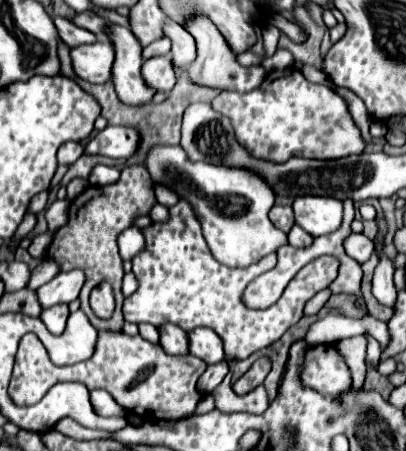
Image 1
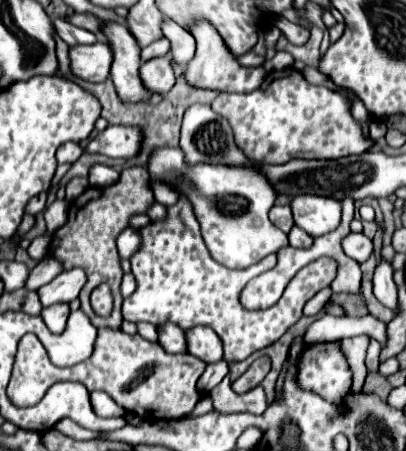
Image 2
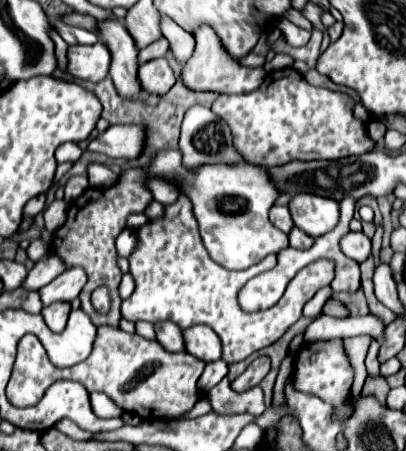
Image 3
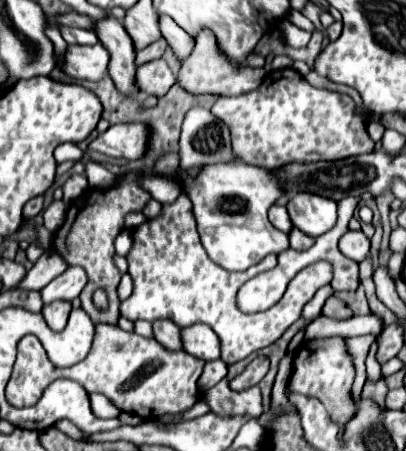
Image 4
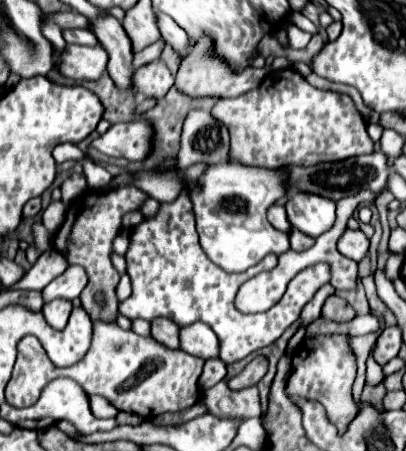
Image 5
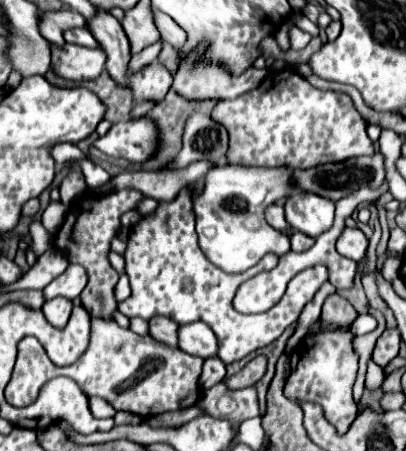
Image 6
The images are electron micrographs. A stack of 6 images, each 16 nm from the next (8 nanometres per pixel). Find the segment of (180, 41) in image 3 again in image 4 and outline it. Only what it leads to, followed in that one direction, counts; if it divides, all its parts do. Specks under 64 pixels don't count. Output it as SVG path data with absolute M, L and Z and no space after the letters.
M160 14L160 30L162 30L162 36L168 40L176 58L184 62L192 54L194 38L188 36L188 32L184 32L170 16L164 16L164 14Z

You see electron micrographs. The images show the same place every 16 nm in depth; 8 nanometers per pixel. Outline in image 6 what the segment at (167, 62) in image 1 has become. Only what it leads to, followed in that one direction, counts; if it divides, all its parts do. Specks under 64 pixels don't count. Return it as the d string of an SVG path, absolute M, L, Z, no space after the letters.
M152 62L144 68L140 68L132 76L134 100L150 98L150 100L160 102L166 96L166 92L170 90L172 80L174 80L174 76L170 74L170 70L162 62Z

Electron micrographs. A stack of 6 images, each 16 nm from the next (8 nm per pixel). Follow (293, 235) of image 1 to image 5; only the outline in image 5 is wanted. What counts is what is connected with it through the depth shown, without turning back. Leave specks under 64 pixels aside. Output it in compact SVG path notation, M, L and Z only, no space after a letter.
M296 228L290 232L290 246L292 246L294 250L308 250L312 244L314 244L314 238L306 236L304 232L300 232L300 230L296 230Z

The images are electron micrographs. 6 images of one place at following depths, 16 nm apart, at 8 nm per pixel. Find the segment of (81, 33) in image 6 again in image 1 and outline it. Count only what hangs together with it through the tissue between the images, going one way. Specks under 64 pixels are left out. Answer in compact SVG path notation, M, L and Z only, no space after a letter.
M56 16L54 18L54 24L60 32L60 36L64 36L64 42L70 46L70 48L76 48L76 46L82 46L82 44L92 44L96 42L96 36L84 28L78 28L74 22L70 22L68 18L62 18L62 16Z

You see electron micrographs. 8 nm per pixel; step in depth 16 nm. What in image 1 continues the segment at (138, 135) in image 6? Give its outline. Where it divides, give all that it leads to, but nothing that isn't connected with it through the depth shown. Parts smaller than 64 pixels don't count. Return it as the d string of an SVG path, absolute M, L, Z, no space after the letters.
M106 126L88 144L86 156L108 156L108 158L130 158L138 146L138 132L134 128Z

